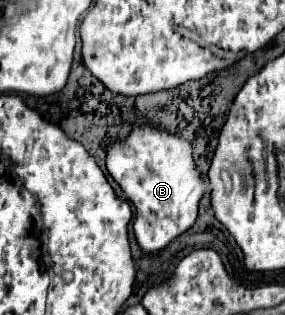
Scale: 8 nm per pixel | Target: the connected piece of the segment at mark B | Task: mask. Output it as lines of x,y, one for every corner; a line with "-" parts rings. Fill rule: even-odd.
138,125
124,139
110,139
106,143
106,169
136,209
134,235
138,239
140,249
146,253
162,251
172,239
186,233
198,217
198,205
206,185
200,171
196,169
192,153
194,153
194,147
188,139
174,135
164,127
156,127
156,125

